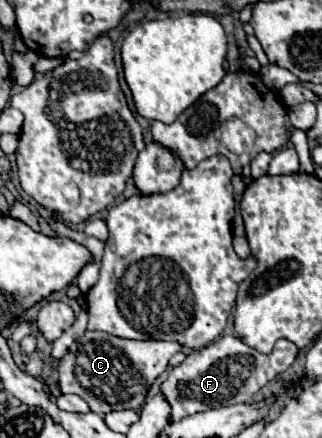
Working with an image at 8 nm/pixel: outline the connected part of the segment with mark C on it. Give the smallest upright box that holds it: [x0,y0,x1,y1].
[59,331,181,415]

